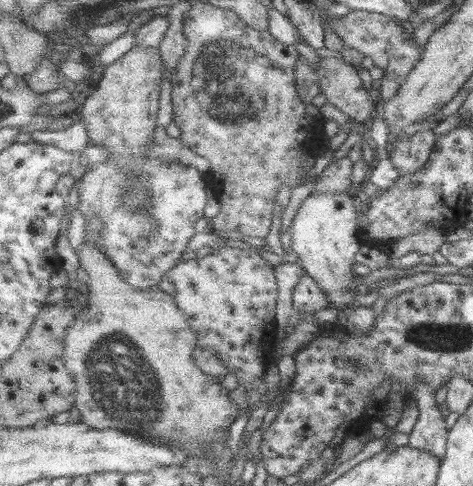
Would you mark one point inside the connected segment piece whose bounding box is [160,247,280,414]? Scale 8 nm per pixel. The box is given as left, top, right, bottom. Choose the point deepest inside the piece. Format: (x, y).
(231, 296)

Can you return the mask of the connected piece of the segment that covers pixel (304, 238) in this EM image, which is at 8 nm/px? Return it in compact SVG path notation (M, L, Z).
M320 192L310 195L302 203L292 225L292 247L300 262L314 280L327 292L331 308L347 311L354 308L358 296L356 256L362 250L364 240L360 235L359 214L352 194L346 192Z

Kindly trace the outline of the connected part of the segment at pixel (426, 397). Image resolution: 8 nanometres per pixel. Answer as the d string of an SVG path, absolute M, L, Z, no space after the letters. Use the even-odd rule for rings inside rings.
M424 380L421 383L416 386L416 392L411 396L418 403L420 416L410 434L410 445L433 452L440 458L440 462L444 462L451 430L448 430L446 417L440 411L437 392L432 392L432 388L424 384Z

